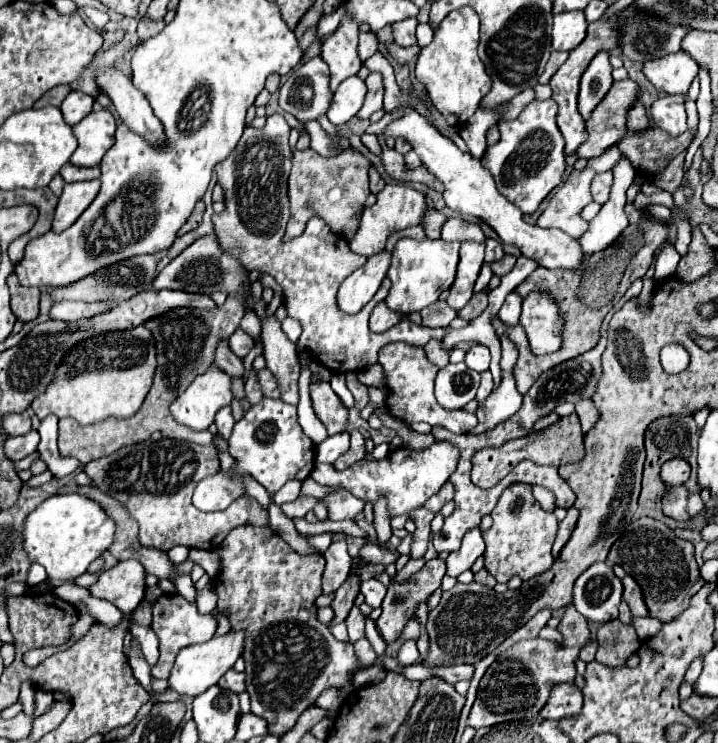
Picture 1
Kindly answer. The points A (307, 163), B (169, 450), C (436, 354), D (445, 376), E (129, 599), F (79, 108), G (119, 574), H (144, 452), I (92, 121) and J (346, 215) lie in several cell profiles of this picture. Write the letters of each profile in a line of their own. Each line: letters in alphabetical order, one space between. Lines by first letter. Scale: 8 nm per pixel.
A J
B H
C
D
E G
F
I

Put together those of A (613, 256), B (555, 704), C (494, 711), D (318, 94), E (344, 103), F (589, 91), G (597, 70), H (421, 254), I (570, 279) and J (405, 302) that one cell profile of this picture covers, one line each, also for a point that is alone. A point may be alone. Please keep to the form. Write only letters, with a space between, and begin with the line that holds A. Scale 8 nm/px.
A I
B
C
D
E
F G
H J

